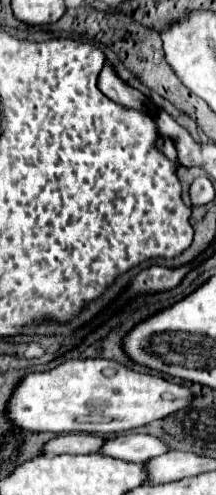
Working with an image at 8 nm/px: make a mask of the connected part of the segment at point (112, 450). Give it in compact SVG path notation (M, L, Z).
M127 433L127 435L117 435L115 439L109 439L103 445L103 453L115 459L125 459L125 461L135 461L135 463L145 463L153 457L159 457L163 453L169 453L169 445L153 435L145 433Z

